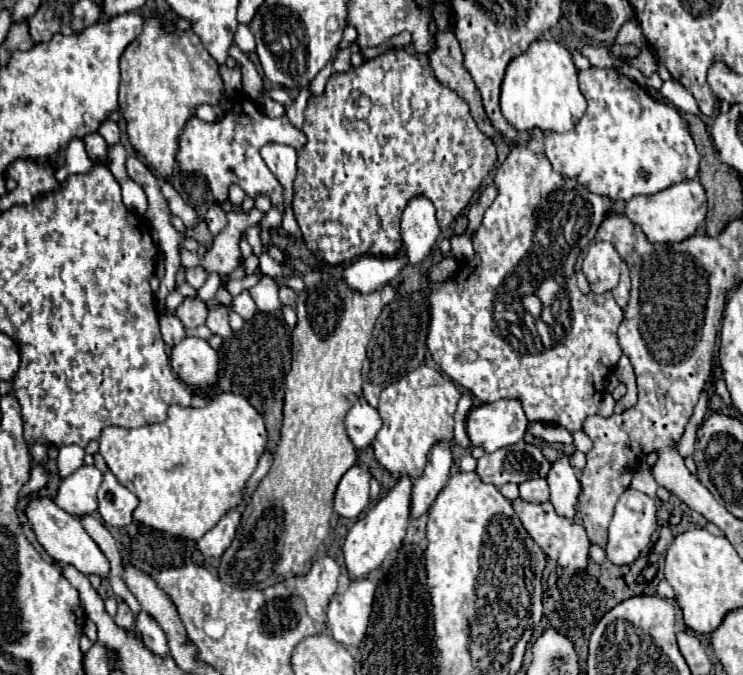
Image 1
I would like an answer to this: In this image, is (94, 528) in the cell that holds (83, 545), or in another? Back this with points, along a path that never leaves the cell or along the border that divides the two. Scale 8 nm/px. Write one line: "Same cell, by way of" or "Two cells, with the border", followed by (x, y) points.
Two cells, with the border (80, 518), (86, 533), (96, 542), (100, 551), (104, 553), (110, 562), (110, 574), (107, 579)

